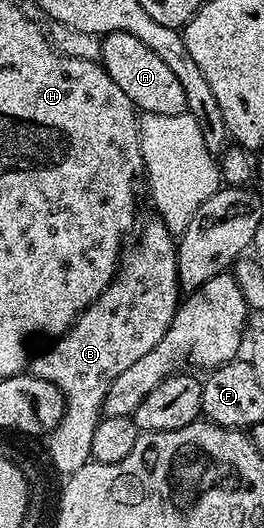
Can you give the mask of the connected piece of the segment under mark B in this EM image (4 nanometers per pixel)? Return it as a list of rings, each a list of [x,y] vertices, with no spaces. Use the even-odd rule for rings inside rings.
[[[152,218],[142,228],[142,233],[138,236],[138,241],[134,245],[125,249],[124,255],[121,257],[118,271],[114,273],[114,280],[106,289],[100,294],[100,298],[96,298],[87,308],[80,313],[74,320],[74,325],[64,333],[64,335],[57,337],[53,341],[54,348],[50,348],[47,352],[42,352],[33,357],[28,364],[29,375],[36,378],[44,378],[44,382],[52,382],[52,386],[56,386],[64,394],[66,399],[66,413],[64,418],[58,423],[53,432],[49,433],[48,441],[50,440],[50,460],[54,463],[54,468],[63,474],[69,474],[80,470],[80,466],[91,463],[92,457],[90,451],[92,450],[92,436],[96,434],[96,428],[99,420],[103,419],[104,413],[102,410],[102,403],[108,394],[108,390],[112,386],[112,382],[116,382],[116,378],[120,378],[120,374],[124,374],[124,370],[128,370],[128,366],[133,366],[135,362],[140,362],[140,358],[144,358],[144,354],[148,354],[148,350],[152,350],[152,346],[156,346],[156,342],[160,342],[160,338],[164,338],[164,334],[170,329],[170,324],[174,320],[174,315],[180,303],[180,285],[178,282],[178,245],[176,238],[168,231],[162,219]]]

